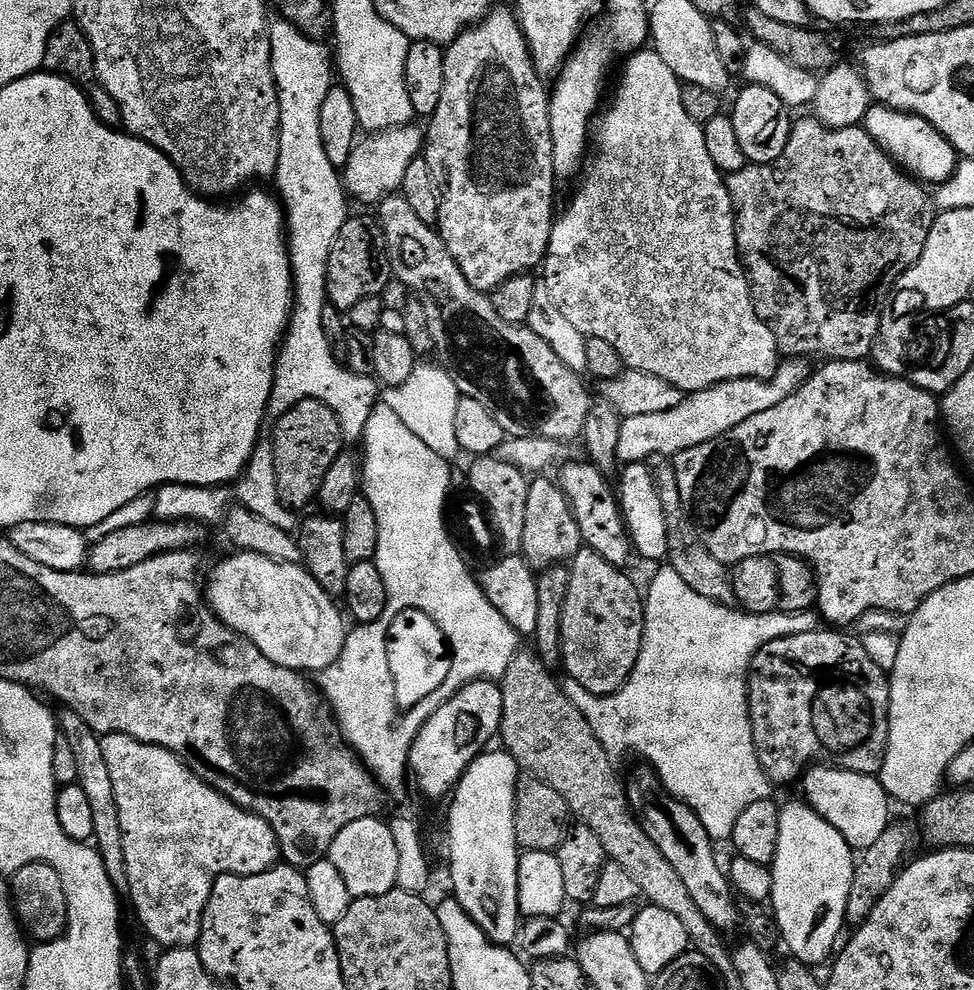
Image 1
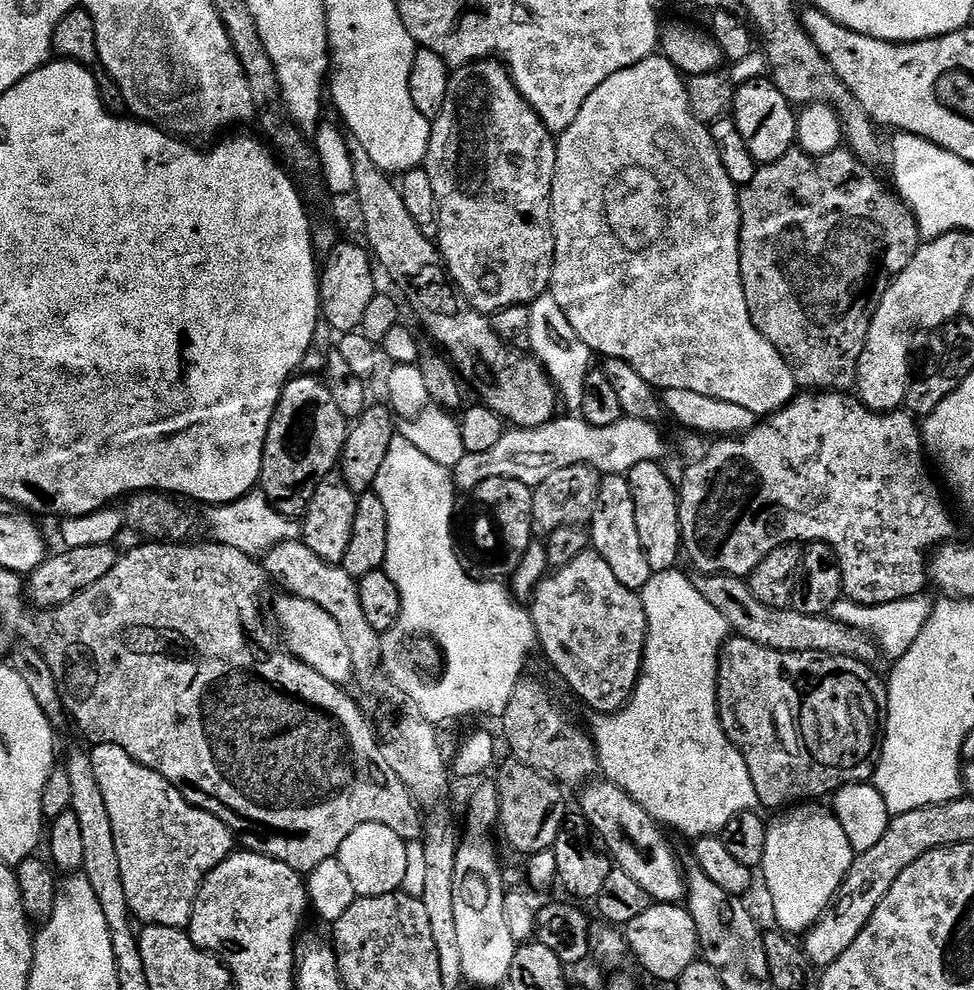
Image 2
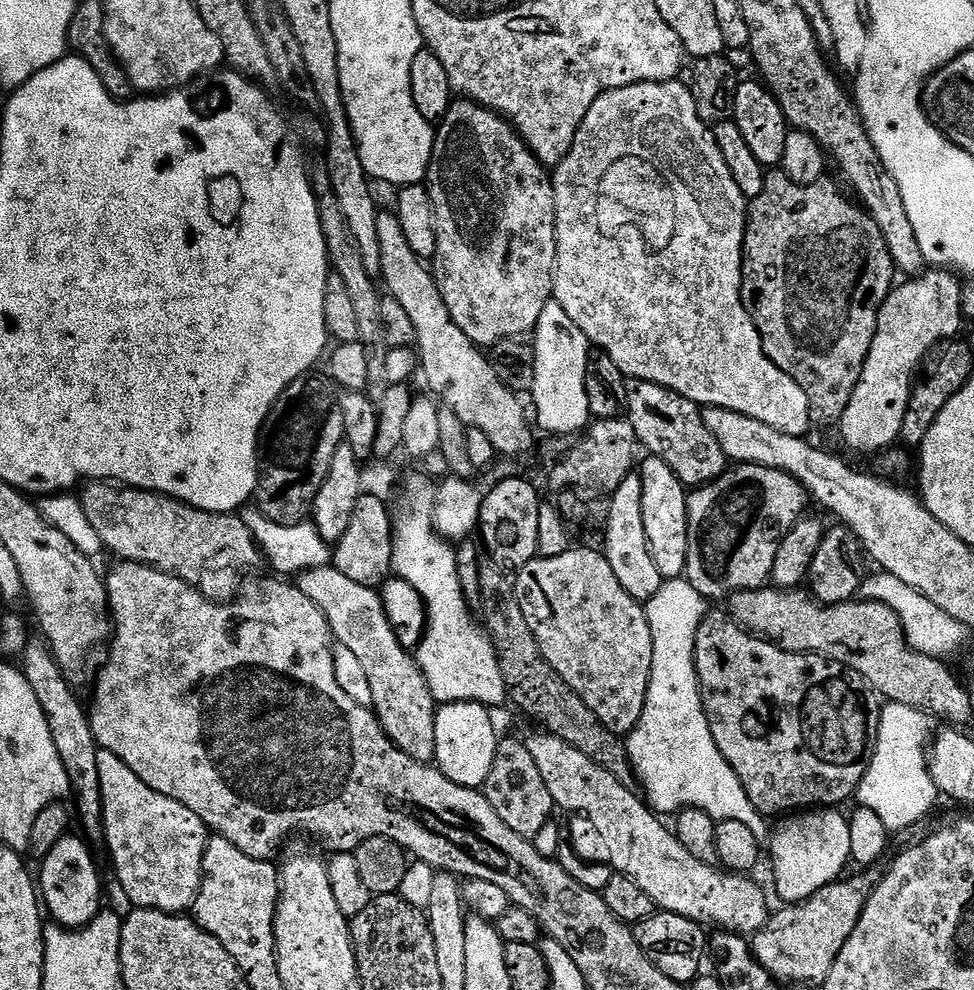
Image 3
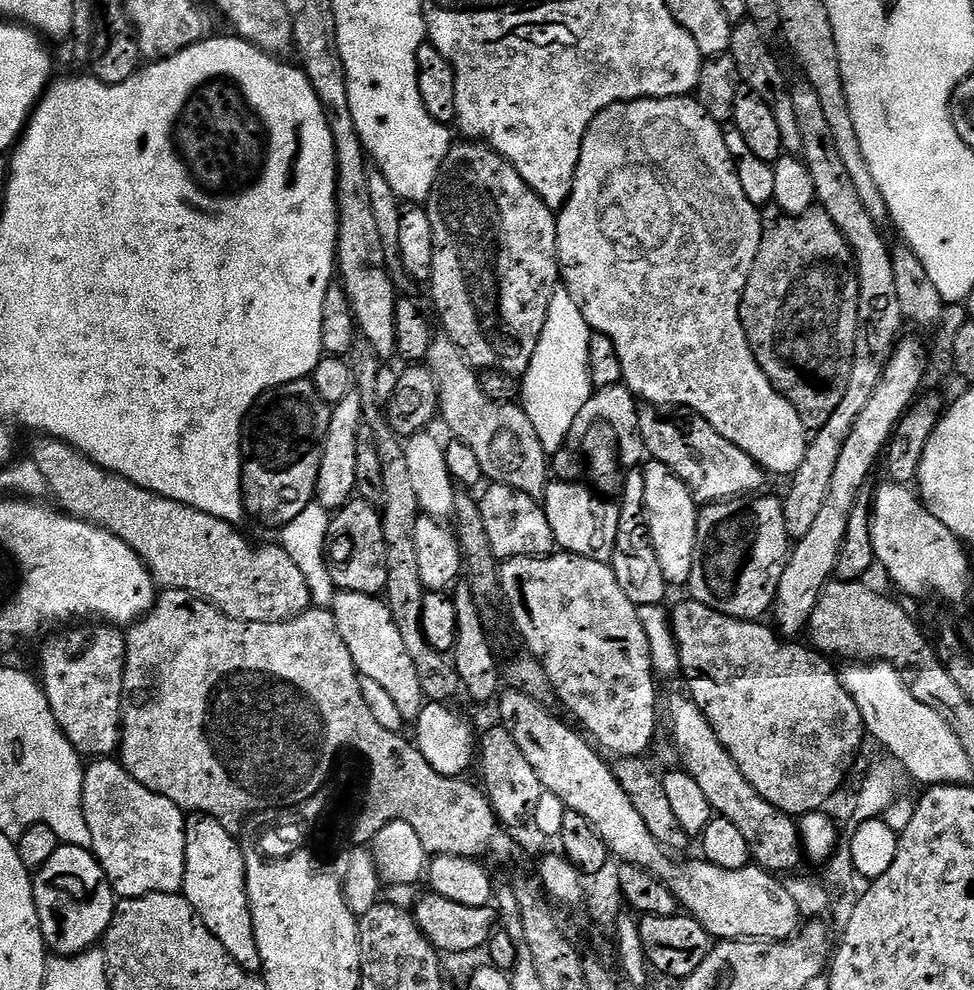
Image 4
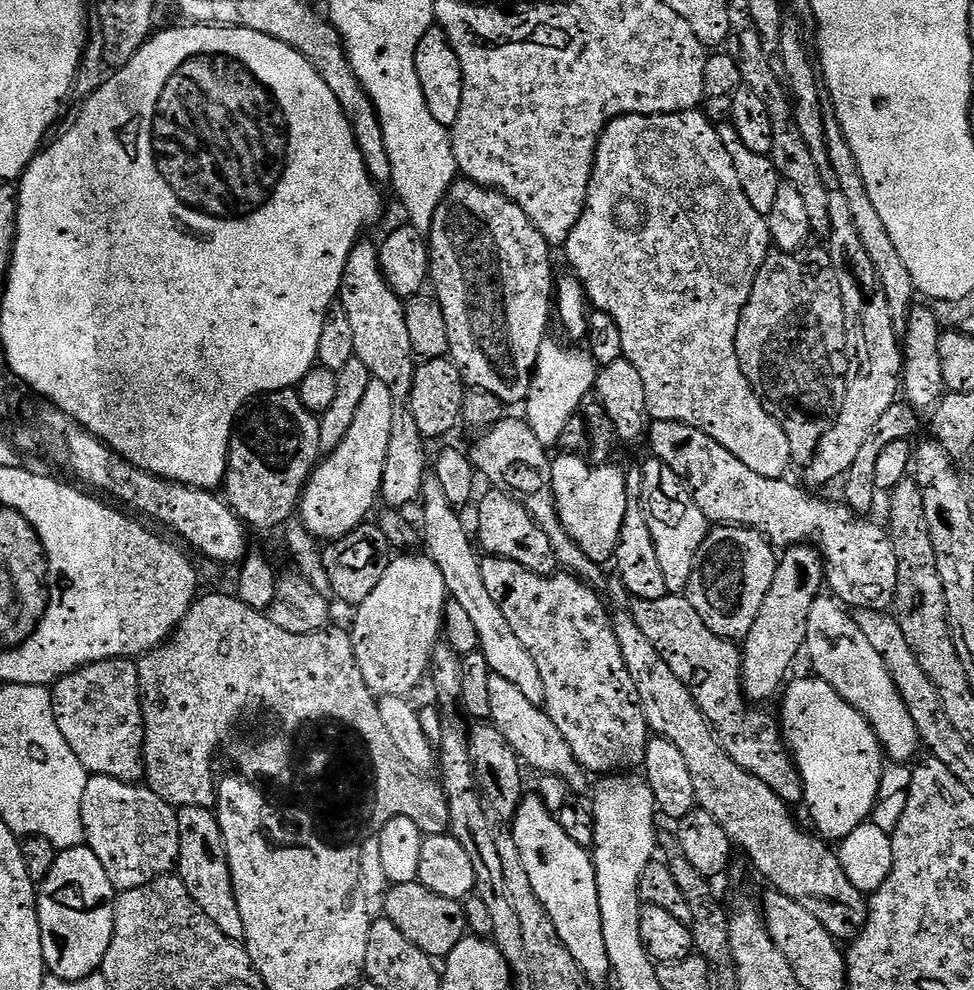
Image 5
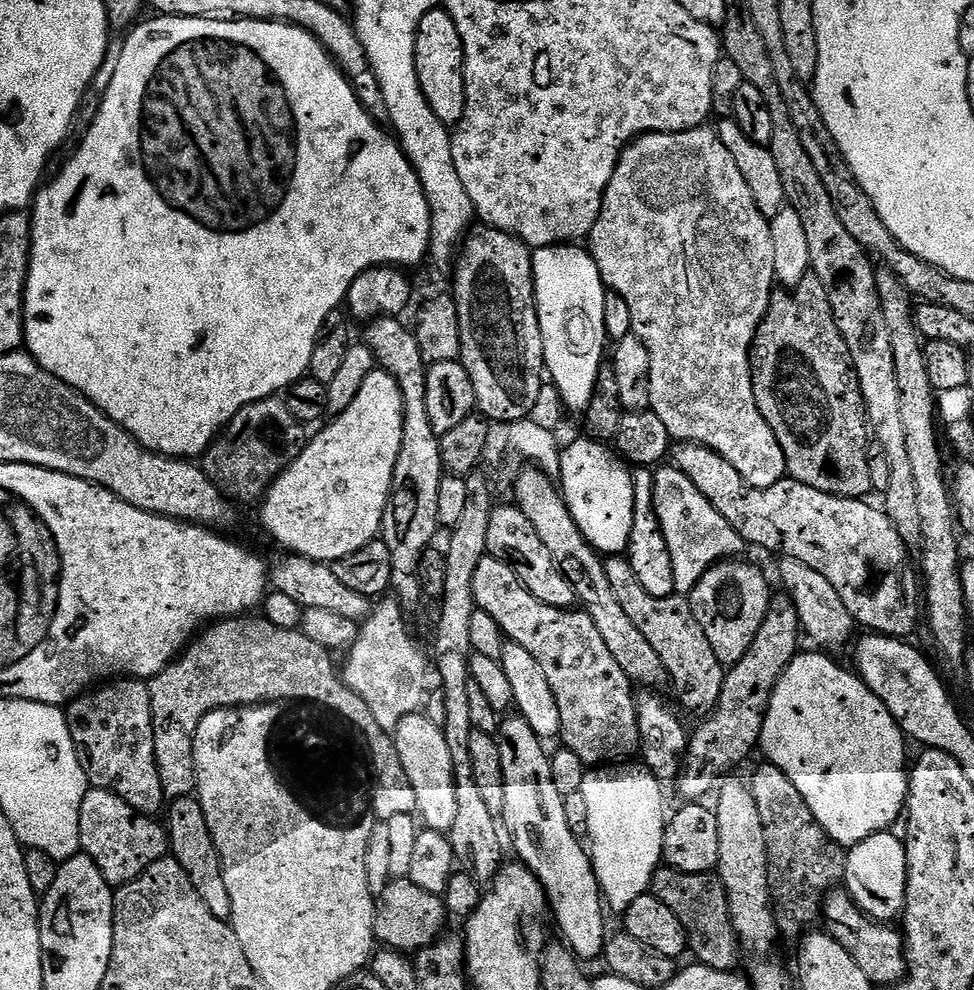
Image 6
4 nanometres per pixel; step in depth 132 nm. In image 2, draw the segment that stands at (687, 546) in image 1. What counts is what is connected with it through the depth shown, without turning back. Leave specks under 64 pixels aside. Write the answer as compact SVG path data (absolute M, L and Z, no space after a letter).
M738 576L695 577L698 594L726 618L729 629L735 635L754 642L760 648L769 648L779 652L828 652L831 656L849 656L855 660L872 662L878 656L878 649L869 637L855 632L831 620L828 616L807 616L792 611L791 607L771 608L762 606L758 598L748 588L747 579Z

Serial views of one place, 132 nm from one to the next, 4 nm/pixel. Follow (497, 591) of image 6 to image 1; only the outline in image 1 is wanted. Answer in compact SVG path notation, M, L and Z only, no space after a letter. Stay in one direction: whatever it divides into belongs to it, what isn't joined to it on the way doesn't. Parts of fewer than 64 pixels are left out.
M581 548L570 561L570 591L562 610L560 658L562 668L591 696L609 696L630 678L638 662L644 637L642 592L627 575L589 548Z

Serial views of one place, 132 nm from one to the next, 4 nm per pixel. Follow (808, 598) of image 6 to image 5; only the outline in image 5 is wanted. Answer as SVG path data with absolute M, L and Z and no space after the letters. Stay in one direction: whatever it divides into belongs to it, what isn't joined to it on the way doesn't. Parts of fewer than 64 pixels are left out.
M831 594L820 595L814 606L810 606L810 626L806 630L806 638L806 656L812 659L812 668L816 671L813 673L834 686L839 696L867 718L880 739L880 747L884 749L887 759L915 761L922 741L912 711L900 697L900 689L893 682L882 654L878 654L870 638L866 638L844 601L837 600Z

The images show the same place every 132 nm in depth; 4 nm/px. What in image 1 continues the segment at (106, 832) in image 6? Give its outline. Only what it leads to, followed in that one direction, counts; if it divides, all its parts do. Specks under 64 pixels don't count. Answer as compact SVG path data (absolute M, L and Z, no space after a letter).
M114 734L103 737L100 741L102 755L106 757L106 767L110 770L110 783L114 786L114 802L118 804L118 819L122 822L122 850L126 852L126 874L130 878L130 903L140 919L140 924L145 928L146 936L156 939L165 949L187 948L195 945L200 938L200 927L206 906L210 902L210 894L214 890L214 882L220 876L253 876L262 874L266 870L275 868L281 859L280 843L276 841L274 830L262 818L253 812L240 808L232 800L227 800L217 788L211 788L202 778L195 776L185 761L165 748L159 748L146 742L138 742L126 734Z

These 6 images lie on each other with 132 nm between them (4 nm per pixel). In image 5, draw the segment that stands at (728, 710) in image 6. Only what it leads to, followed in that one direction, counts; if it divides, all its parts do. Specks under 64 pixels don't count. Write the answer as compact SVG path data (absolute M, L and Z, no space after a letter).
M808 542L794 544L779 557L774 582L770 582L770 590L766 593L766 602L762 602L758 619L754 622L754 626L750 626L750 634L742 641L740 673L744 682L744 694L749 701L764 702L760 700L772 700L776 695L777 699L781 695L789 679L788 671L791 670L792 663L802 656L808 643L806 630L810 626L810 606L814 606L814 602L822 595L825 588L826 561L819 547Z

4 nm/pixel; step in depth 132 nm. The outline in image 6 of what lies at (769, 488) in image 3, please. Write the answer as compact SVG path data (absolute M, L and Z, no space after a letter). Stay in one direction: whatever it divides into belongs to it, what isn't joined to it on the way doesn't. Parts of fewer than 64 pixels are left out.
M725 558L702 574L687 602L698 626L702 626L702 634L706 634L710 641L710 650L714 650L721 664L734 665L743 658L746 650L750 650L758 634L758 626L762 626L768 607L772 605L773 595L763 570L747 564L744 558Z

